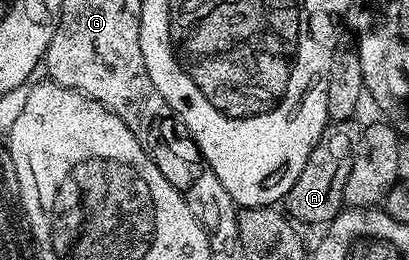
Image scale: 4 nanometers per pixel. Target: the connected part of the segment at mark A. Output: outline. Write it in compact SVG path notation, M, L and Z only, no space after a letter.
M352 119L329 122L324 128L322 137L318 137L318 145L310 149L310 157L306 157L306 165L302 165L302 173L298 173L298 181L290 185L288 194L282 200L283 210L297 224L327 225L340 214L345 206L346 177L350 177L350 165L354 161L354 149L358 145L361 130L361 124L356 124Z

